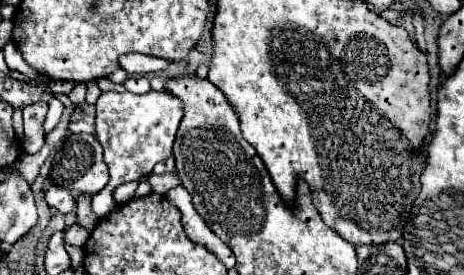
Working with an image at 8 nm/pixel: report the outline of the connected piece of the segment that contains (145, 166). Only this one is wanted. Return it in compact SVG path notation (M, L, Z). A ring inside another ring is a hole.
M151 78L153 90L142 96L132 92L102 92L96 102L96 138L104 148L104 162L110 168L108 186L92 198L92 210L99 218L107 216L116 207L112 194L118 184L152 174L152 168L158 162L172 156L172 144L184 118L184 104L164 90L167 81L168 78Z

